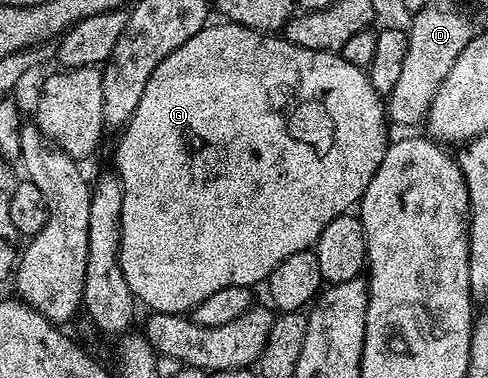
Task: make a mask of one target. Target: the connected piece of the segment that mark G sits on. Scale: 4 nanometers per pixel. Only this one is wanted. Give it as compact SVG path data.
M219 22L206 25L201 31L194 33L194 37L190 37L190 41L186 41L186 45L178 45L178 49L174 49L174 53L170 53L166 57L166 61L162 61L162 65L158 65L158 69L154 69L150 81L146 81L146 90L142 93L142 101L138 101L138 109L134 109L134 117L130 117L130 121L119 132L118 138L120 140L116 143L116 168L114 171L119 178L120 186L123 188L122 215L120 217L120 264L122 265L122 273L126 277L126 285L130 285L132 294L143 306L145 303L149 307L147 310L152 313L182 315L192 312L198 304L206 301L206 297L218 293L218 289L226 289L227 287L255 288L256 283L263 284L267 280L268 274L274 269L274 265L278 265L278 261L286 261L286 257L292 256L293 253L302 253L315 248L322 229L326 229L326 225L330 225L330 221L334 221L334 217L349 214L359 204L361 197L366 193L366 185L370 185L370 177L374 177L374 173L378 173L378 165L382 165L382 157L390 142L390 136L388 136L390 120L386 114L385 100L376 92L374 85L369 81L365 68L350 65L350 61L346 61L335 51L306 49L302 45L294 45L288 39L277 37L272 33L254 31L251 27L243 27L237 23Z

